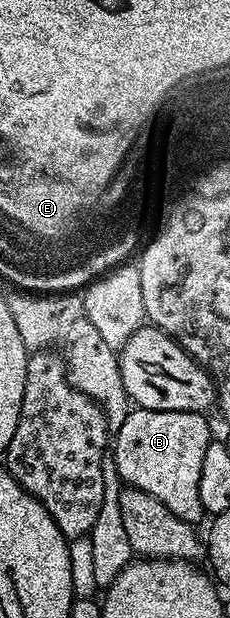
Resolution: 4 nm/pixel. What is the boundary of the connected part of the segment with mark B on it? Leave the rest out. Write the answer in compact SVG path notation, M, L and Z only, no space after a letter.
M135 408L128 414L125 424L121 424L121 428L113 434L113 457L122 481L128 487L161 500L165 508L172 510L181 520L192 524L199 524L199 521L205 518L201 504L201 464L205 460L209 444L213 441L211 426L203 418L206 417L202 413Z

